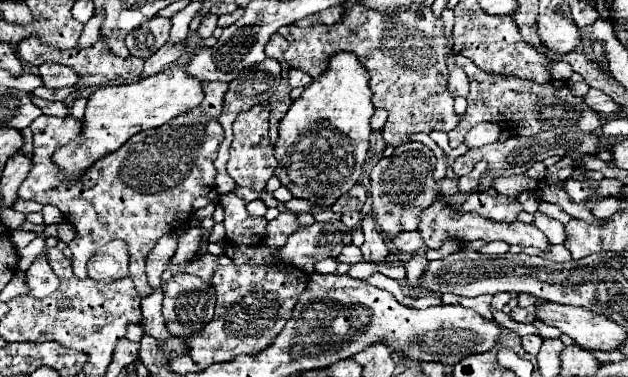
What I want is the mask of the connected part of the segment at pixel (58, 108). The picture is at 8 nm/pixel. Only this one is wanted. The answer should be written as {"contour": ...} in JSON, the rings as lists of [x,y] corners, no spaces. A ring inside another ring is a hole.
{"contour":[[[29,92],[29,98],[31,98],[32,102],[43,110],[43,114],[47,114],[47,116],[59,116],[59,118],[63,118],[63,116],[67,116],[67,106],[63,104],[63,102],[49,102],[49,100],[41,99],[33,92]]]}

